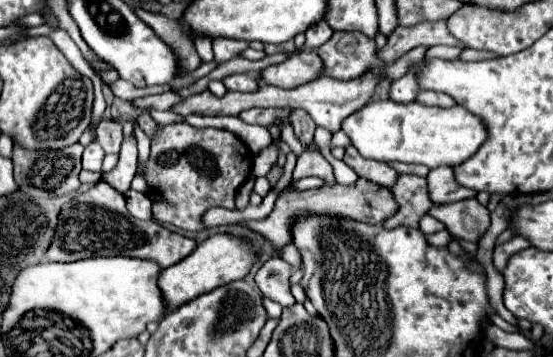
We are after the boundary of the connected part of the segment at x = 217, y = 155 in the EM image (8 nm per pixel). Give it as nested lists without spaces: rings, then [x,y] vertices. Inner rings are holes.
[[[137,119],[137,125],[151,139],[151,157],[143,167],[143,177],[151,193],[165,197],[165,203],[153,203],[153,217],[159,223],[173,223],[185,231],[201,231],[201,215],[209,207],[235,209],[237,189],[251,175],[253,153],[233,133],[225,129],[197,129],[187,123],[159,127],[153,119]]]

